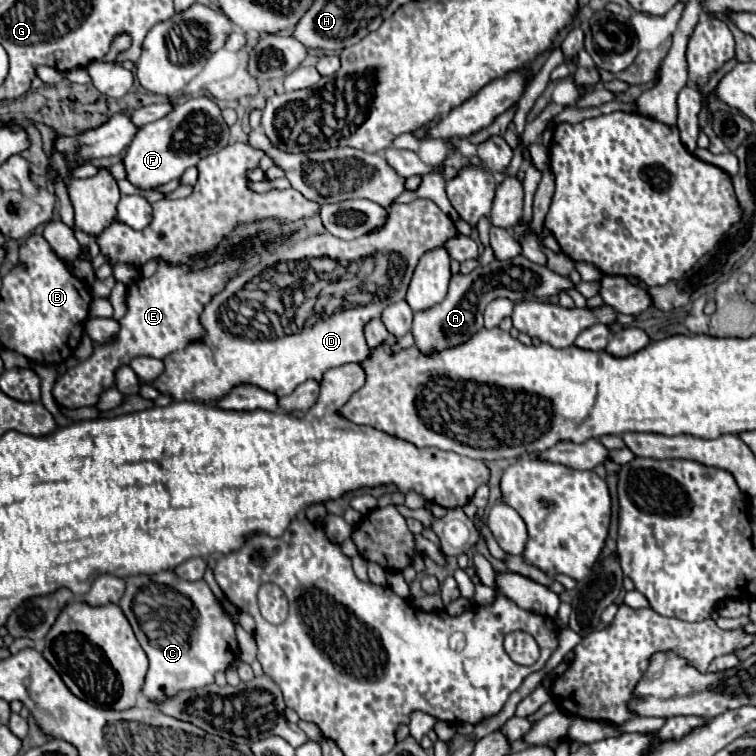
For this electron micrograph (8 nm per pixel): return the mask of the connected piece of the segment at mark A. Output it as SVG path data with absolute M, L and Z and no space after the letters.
M516 256L506 262L494 258L486 266L476 266L470 274L460 274L460 272L454 274L450 280L446 298L440 304L414 314L412 334L414 334L416 346L422 352L430 352L432 348L452 348L456 344L462 344L484 326L484 320L482 320L484 308L496 298L508 298L512 302L536 300L536 298L558 294L572 286L574 284L570 282L570 278L562 278L554 274L552 270L548 270L546 266L538 266L524 256Z

